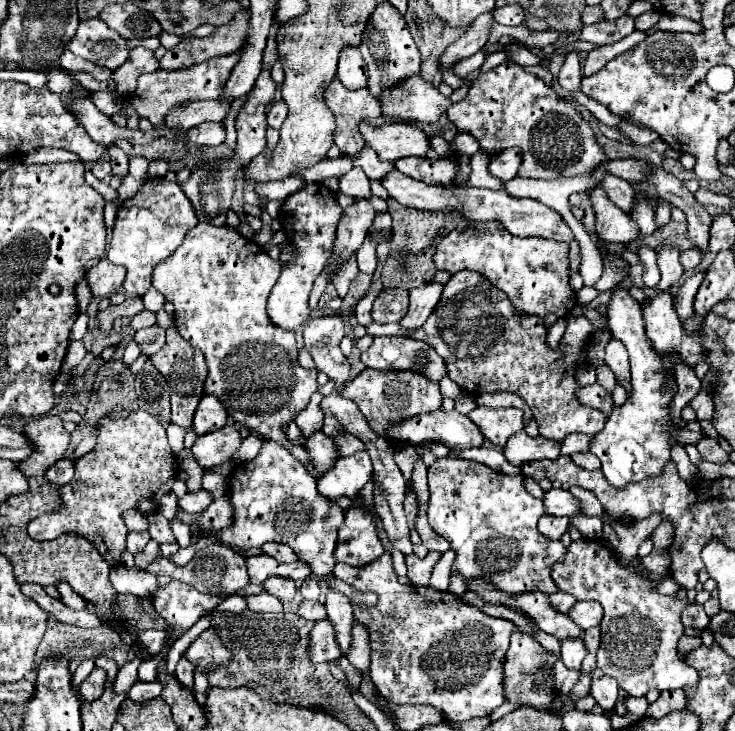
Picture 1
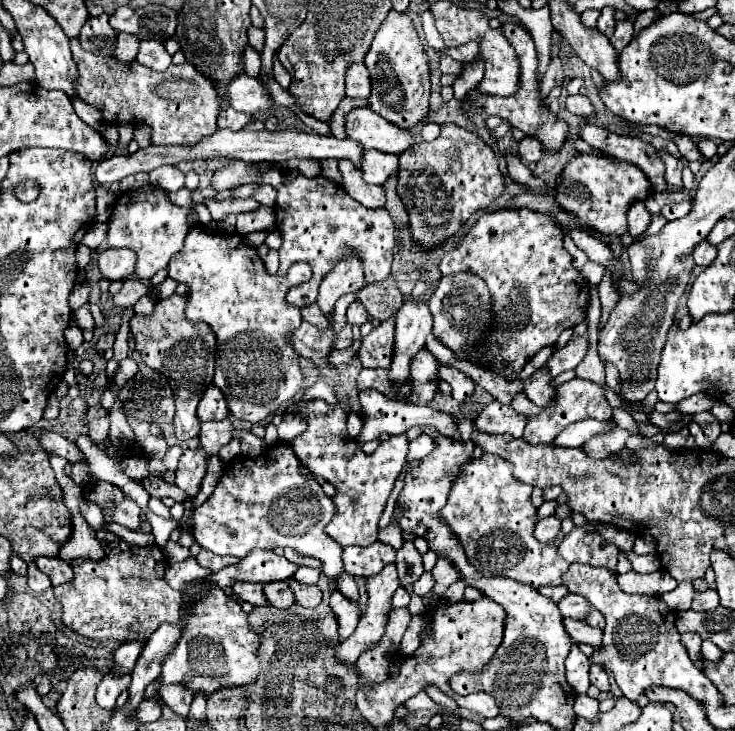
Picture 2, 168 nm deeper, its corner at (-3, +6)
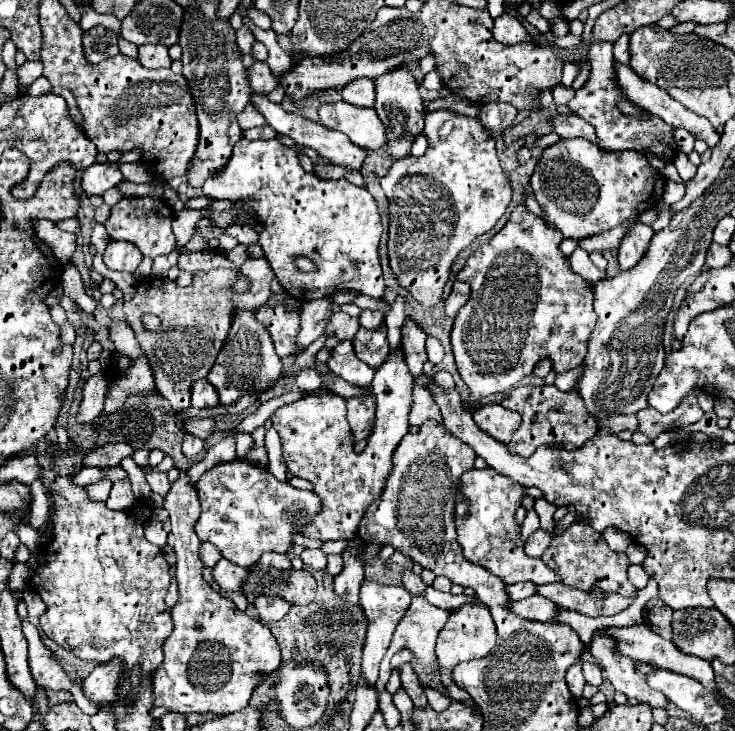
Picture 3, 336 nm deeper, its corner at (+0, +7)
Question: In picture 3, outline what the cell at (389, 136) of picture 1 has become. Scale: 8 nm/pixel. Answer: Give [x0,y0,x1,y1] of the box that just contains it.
[318,101,386,149]

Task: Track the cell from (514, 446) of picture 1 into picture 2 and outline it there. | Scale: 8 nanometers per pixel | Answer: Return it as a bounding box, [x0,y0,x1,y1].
[553,420,607,446]

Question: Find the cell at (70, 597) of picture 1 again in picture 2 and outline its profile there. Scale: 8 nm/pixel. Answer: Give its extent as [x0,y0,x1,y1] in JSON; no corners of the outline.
[37,558,73,586]

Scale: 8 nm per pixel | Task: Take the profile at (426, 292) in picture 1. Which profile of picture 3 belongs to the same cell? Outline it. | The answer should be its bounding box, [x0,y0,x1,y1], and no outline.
[272,353,414,541]

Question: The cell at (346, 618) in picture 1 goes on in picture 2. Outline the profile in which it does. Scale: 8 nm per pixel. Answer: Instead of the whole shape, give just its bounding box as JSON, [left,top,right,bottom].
[193,442,345,584]

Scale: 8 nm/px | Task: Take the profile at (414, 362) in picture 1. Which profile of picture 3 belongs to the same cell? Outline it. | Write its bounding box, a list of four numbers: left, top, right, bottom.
[354,327,388,369]

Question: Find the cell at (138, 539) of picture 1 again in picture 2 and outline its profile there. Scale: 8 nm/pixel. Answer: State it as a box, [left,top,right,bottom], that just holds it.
[111,498,141,530]

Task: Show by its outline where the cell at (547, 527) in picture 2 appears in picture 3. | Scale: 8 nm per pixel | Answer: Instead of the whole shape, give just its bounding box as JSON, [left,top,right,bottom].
[524,529,552,557]

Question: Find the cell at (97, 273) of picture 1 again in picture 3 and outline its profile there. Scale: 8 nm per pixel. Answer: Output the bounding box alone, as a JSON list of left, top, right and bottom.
[104,241,142,273]

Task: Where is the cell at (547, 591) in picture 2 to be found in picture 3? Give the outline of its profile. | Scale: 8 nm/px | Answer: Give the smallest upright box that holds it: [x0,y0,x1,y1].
[506,583,536,601]

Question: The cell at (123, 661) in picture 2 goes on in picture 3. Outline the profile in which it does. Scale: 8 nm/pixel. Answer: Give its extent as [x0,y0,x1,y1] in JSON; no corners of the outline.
[82,661,120,707]

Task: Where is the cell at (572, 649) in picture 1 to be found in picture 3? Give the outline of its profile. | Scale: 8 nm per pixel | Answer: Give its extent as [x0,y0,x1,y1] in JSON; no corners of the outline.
[566,661,584,699]

